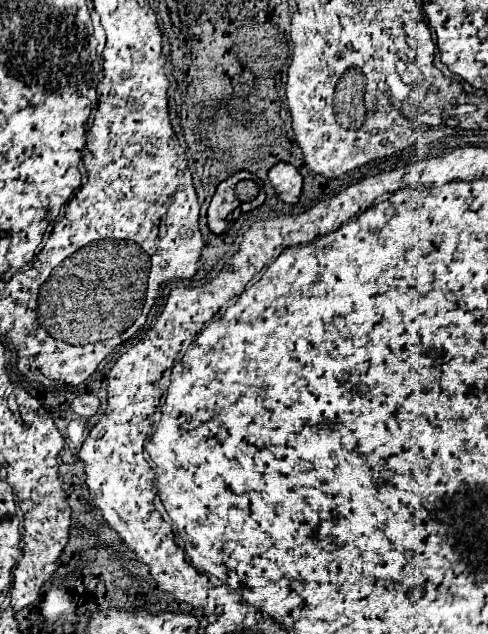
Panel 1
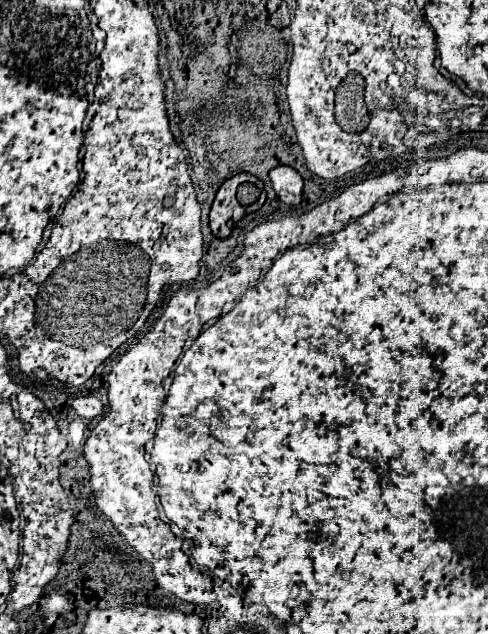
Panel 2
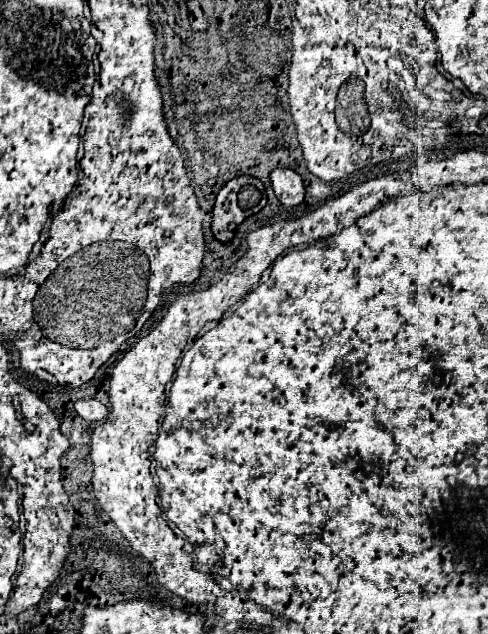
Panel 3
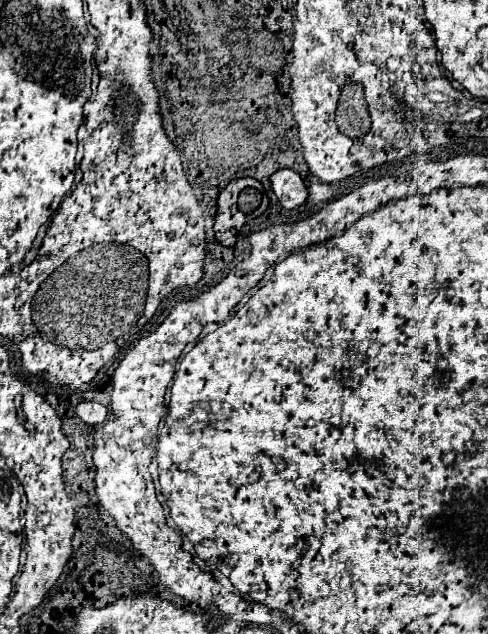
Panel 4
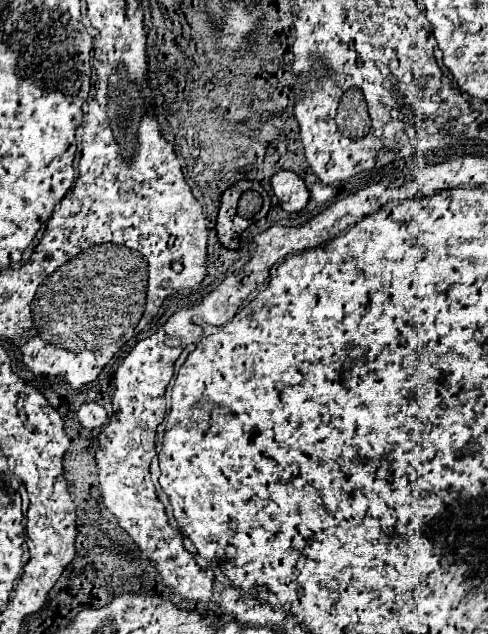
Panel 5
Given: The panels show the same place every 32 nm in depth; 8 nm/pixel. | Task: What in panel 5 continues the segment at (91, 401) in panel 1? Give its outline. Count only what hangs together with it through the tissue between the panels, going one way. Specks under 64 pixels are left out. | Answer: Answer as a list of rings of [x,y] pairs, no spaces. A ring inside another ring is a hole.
[[[96,402],[82,404],[78,410],[78,420],[80,420],[80,426],[86,430],[102,428],[106,424],[106,410]]]

